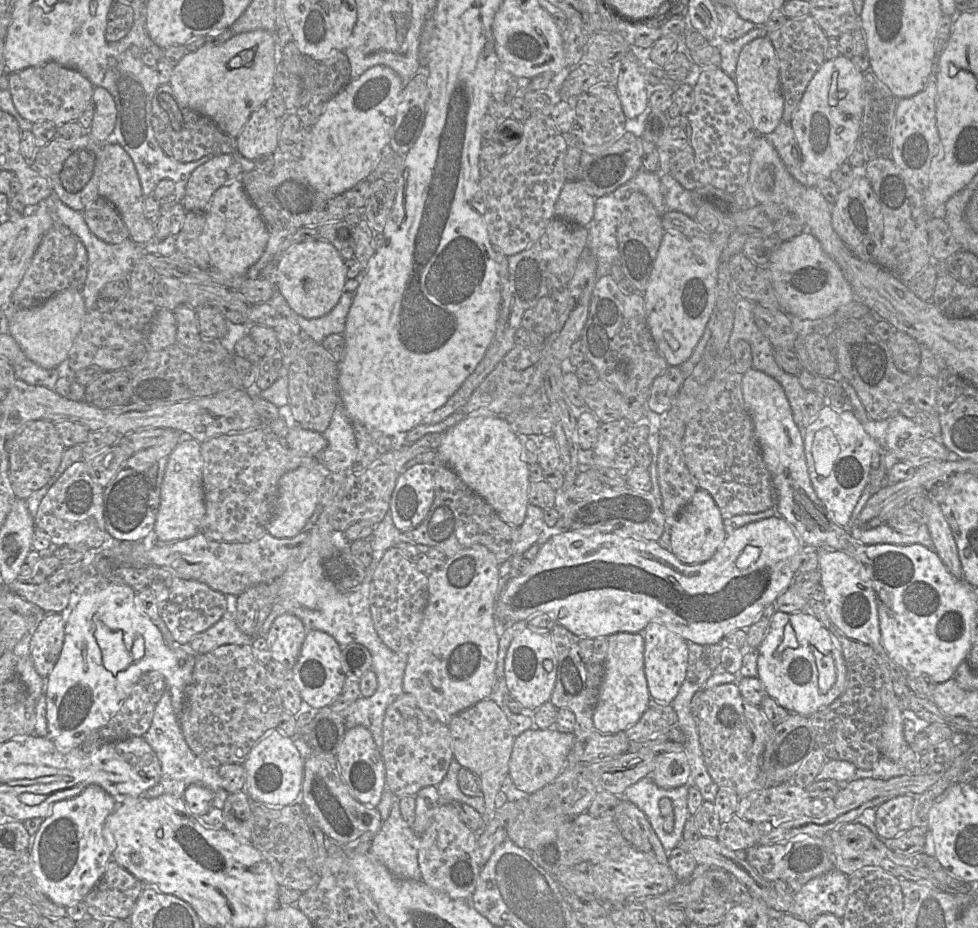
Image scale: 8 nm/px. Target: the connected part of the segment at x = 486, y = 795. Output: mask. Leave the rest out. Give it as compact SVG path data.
M491 699L482 700L468 709L456 714L448 725L451 734L452 753L461 767L475 773L480 779L480 790L484 799L482 814L483 828L493 818L496 809L496 796L503 779L509 775L515 737L502 709Z

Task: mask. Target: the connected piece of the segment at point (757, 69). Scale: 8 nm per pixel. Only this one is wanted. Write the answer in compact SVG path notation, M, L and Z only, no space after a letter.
M758 37L746 44L736 66L738 96L746 114L759 135L772 133L782 121L784 98L781 92L776 51L768 37Z

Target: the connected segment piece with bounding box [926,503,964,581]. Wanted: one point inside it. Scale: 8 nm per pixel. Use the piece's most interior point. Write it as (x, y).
(939, 529)

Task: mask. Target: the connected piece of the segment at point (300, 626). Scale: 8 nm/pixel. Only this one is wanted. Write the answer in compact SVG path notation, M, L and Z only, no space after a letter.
M290 613L277 616L266 635L272 659L283 664L290 672L307 632L308 629L297 616Z

